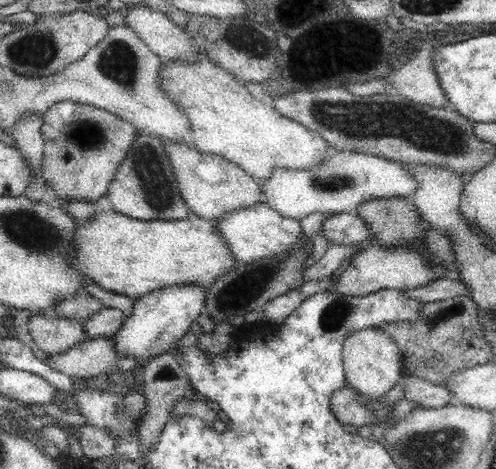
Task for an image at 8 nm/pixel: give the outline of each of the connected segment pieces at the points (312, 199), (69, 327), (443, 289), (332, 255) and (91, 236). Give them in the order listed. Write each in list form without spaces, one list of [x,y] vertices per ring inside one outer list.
[[[335,152],[318,168],[310,170],[274,170],[272,178],[259,182],[265,204],[282,216],[300,221],[310,214],[340,214],[353,212],[358,203],[368,197],[414,197],[416,183],[403,170],[401,163],[368,154]]]
[[[33,314],[28,330],[38,348],[46,355],[63,353],[88,338],[79,320],[58,320],[42,314]]]
[[[455,276],[436,278],[436,280],[424,286],[403,291],[403,296],[407,300],[420,302],[424,305],[454,298],[454,296],[462,294],[467,294],[467,292],[465,292],[464,285]]]
[[[328,245],[327,251],[323,257],[313,264],[309,269],[306,269],[301,277],[287,290],[287,292],[300,292],[304,288],[304,284],[314,282],[314,280],[322,280],[330,277],[331,274],[338,270],[340,262],[354,252],[356,246],[331,246]]]
[[[100,213],[94,219],[80,222],[76,243],[76,258],[70,263],[76,271],[84,273],[92,282],[97,282],[102,289],[115,294],[140,299],[150,292],[164,290],[168,286],[199,286],[207,289],[222,280],[226,274],[234,272],[238,266],[232,249],[228,247],[226,239],[207,220],[189,214],[184,220],[136,220],[132,217],[115,213],[106,215]]]

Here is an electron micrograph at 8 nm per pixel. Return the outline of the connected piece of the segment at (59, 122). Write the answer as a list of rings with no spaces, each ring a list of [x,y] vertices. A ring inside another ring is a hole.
[[[63,100],[44,113],[42,136],[44,156],[40,173],[45,186],[53,189],[63,203],[71,200],[92,202],[106,194],[117,166],[135,139],[136,130],[128,121],[104,109]]]

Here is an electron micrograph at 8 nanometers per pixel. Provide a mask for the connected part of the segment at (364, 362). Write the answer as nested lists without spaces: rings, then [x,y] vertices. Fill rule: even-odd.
[[[374,327],[358,330],[348,336],[343,344],[341,359],[347,385],[360,393],[365,400],[375,400],[388,394],[399,384],[403,374],[400,351],[394,339]]]

